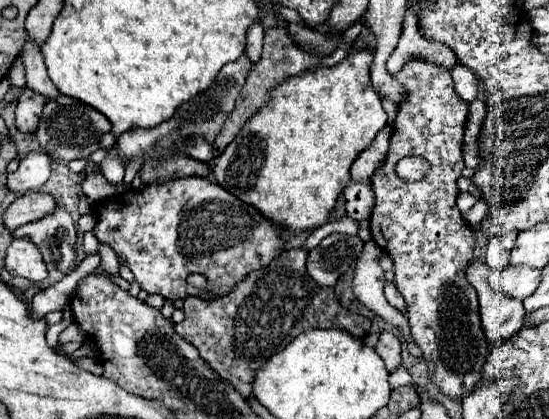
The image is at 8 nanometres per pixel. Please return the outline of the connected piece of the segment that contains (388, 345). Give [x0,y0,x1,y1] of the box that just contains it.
[376,333,400,373]

